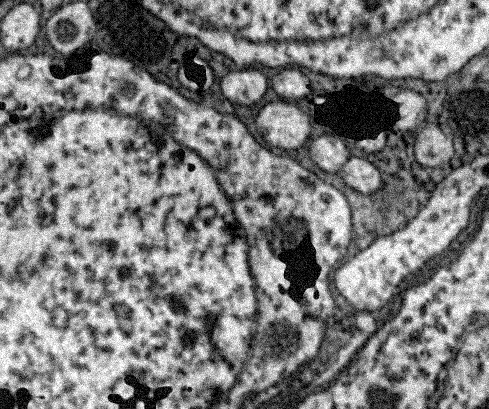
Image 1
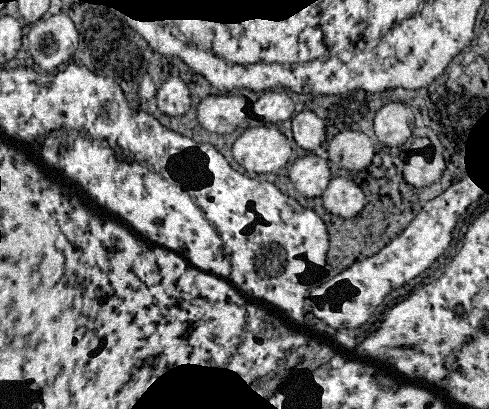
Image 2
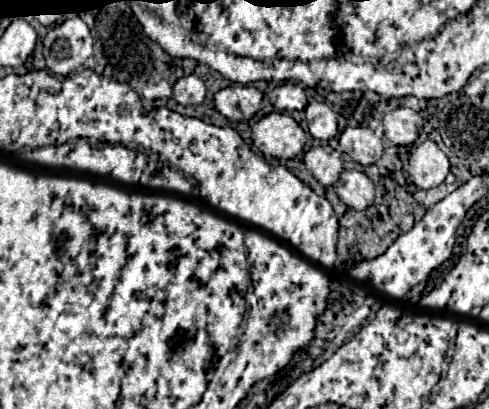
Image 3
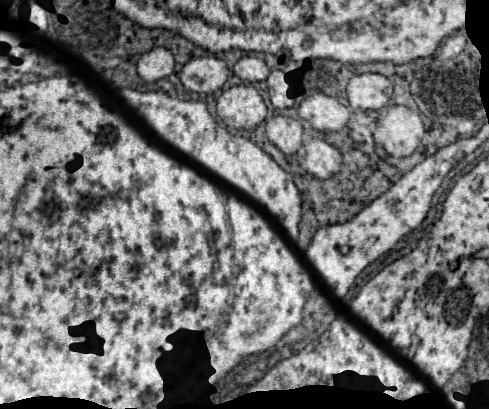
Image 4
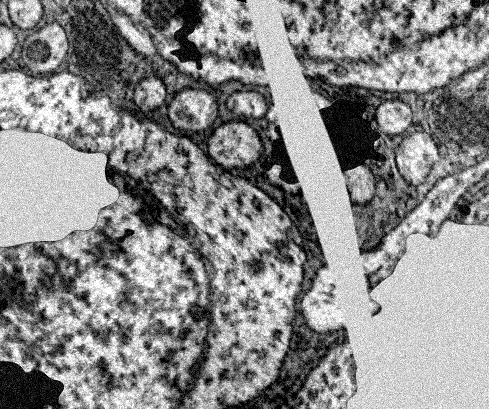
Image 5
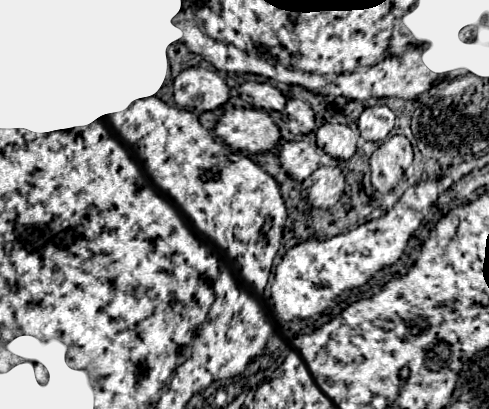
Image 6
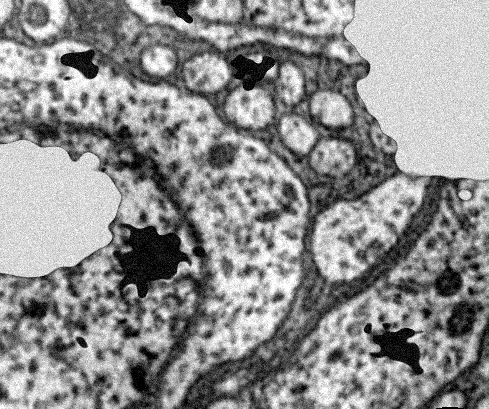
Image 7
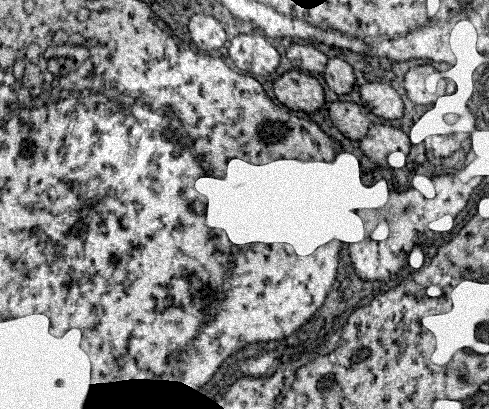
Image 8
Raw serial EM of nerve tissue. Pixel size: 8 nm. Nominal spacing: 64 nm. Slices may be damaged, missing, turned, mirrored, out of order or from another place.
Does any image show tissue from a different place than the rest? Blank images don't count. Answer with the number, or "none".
none

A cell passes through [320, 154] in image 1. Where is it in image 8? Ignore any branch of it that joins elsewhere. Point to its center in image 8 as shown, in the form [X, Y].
[347, 117]

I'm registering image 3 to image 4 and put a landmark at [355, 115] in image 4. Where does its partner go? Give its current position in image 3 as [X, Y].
[389, 146]

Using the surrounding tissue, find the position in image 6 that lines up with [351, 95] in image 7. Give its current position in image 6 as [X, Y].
[356, 125]

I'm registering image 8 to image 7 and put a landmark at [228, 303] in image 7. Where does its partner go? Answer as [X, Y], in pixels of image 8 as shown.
[263, 286]

